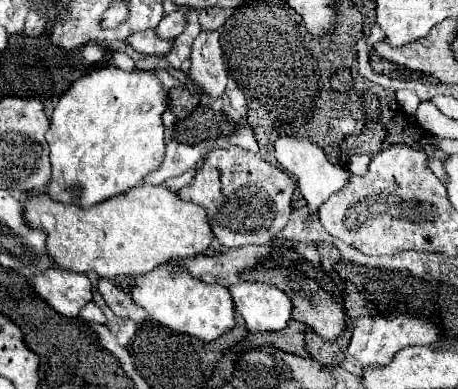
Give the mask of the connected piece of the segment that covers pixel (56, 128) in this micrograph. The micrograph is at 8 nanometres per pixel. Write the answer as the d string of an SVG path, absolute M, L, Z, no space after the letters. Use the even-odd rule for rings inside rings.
M102 65L88 75L72 83L72 87L60 97L46 133L46 141L52 147L52 181L48 193L64 203L80 203L92 207L98 201L114 197L130 187L136 187L150 171L160 167L164 159L164 125L162 115L170 109L168 91L154 71L122 71L114 65ZM76 185L84 185L84 191L74 191Z

